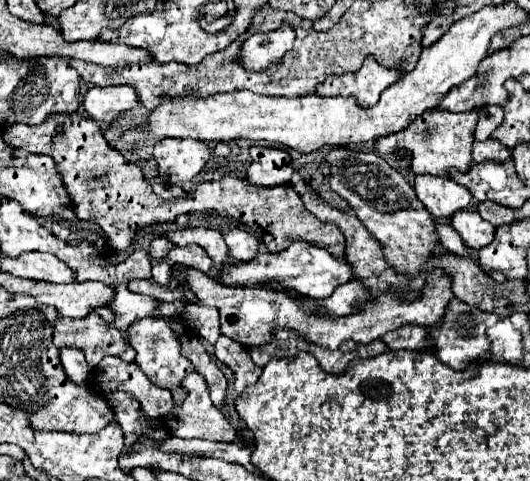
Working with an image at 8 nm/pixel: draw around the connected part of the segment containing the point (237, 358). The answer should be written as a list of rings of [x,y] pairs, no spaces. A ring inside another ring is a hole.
[[[220,336],[214,348],[216,348],[214,356],[234,372],[234,388],[236,388],[238,394],[246,386],[250,386],[250,384],[254,384],[258,380],[262,368],[258,368],[252,362],[250,352],[248,352],[246,346],[240,346],[238,342],[232,342],[230,338]]]

